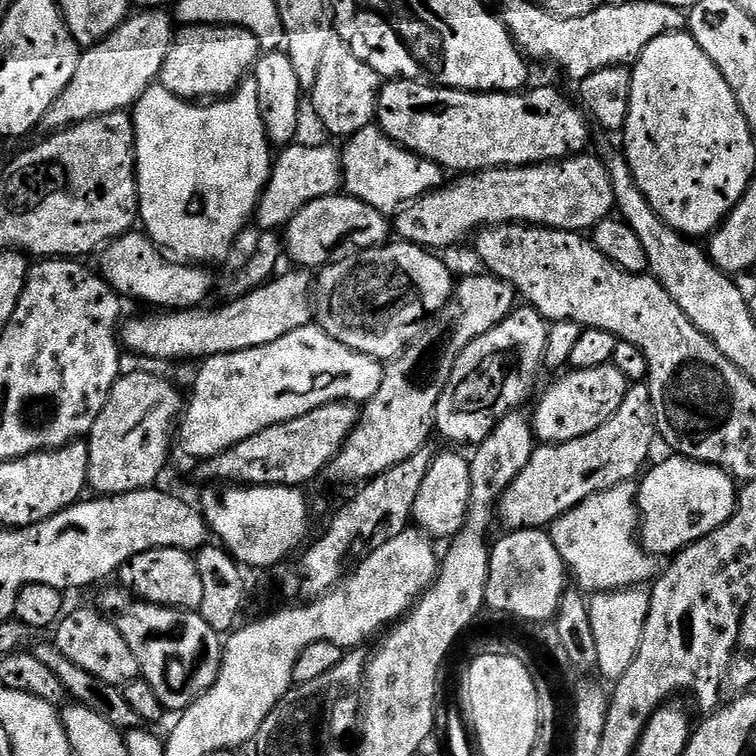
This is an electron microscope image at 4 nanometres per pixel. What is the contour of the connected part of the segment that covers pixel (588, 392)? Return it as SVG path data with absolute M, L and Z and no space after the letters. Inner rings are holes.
M612 364L600 368L581 368L569 371L569 376L556 380L544 392L540 400L540 409L534 415L534 435L537 441L546 444L561 444L590 430L598 430L622 406L630 382Z

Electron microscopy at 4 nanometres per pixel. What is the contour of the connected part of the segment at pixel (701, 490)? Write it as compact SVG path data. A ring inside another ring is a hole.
M679 454L669 457L661 464L653 463L643 473L636 494L638 539L644 551L653 558L675 556L706 534L718 530L718 526L736 513L738 484L723 468L687 460Z

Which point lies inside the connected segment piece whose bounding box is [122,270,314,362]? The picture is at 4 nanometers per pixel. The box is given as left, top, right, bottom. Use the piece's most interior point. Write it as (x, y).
(286, 303)

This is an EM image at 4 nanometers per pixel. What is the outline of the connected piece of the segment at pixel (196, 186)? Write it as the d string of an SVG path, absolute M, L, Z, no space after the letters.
M159 82L148 88L134 105L131 117L136 127L138 220L148 239L177 261L213 266L231 254L240 231L255 217L268 175L272 173L274 152L263 130L240 132L238 117L224 116L219 120L216 116L204 116L203 110L195 107L195 103L181 100Z

